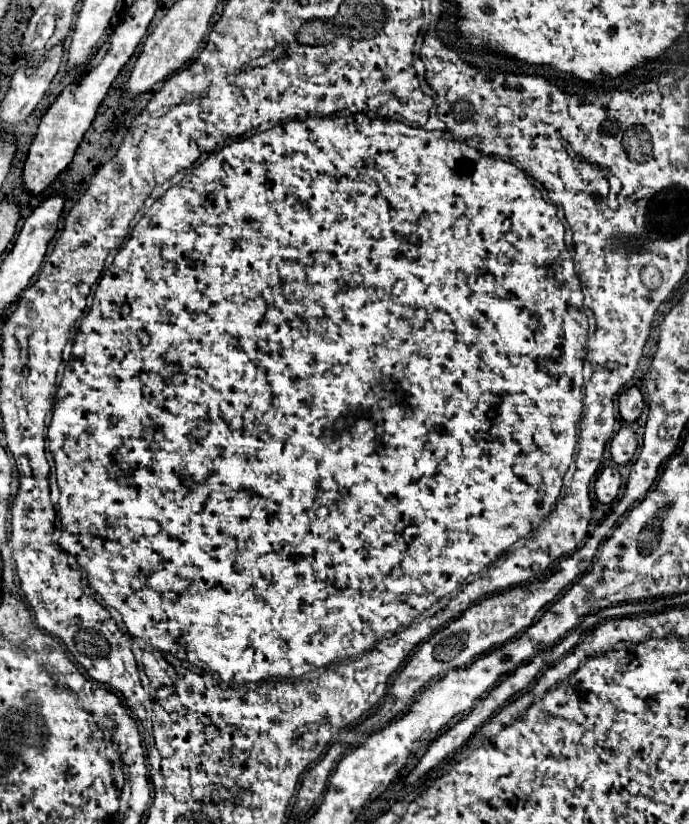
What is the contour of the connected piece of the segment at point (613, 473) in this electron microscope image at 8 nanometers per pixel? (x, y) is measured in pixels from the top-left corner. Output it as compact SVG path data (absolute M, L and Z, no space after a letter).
M604 468L602 474L598 476L596 484L594 484L594 492L596 492L596 498L604 504L610 504L616 496L618 496L618 490L620 490L620 484L622 484L622 476L616 468Z

